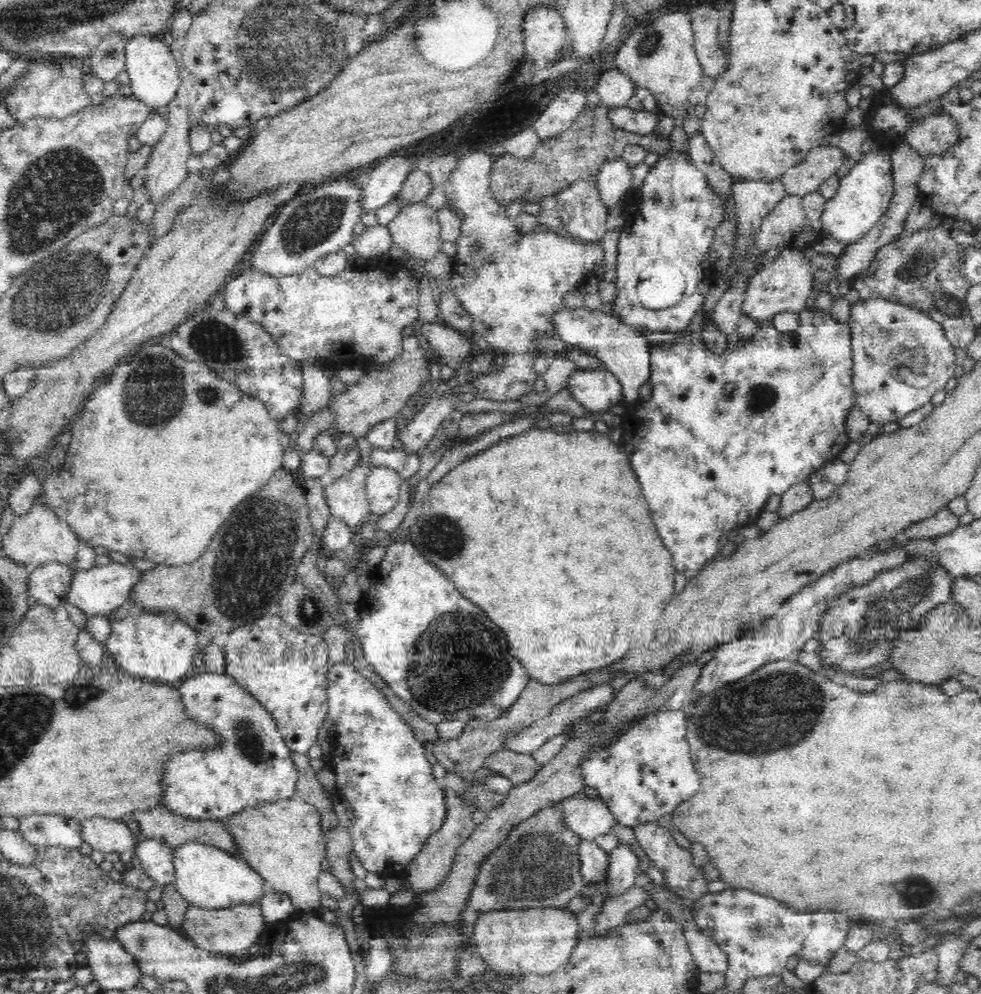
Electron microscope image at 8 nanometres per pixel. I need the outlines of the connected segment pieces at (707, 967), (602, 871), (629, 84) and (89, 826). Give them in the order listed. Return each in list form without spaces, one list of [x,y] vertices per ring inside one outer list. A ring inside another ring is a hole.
[[[696,922],[684,925],[684,935],[700,971],[725,974],[730,966],[728,956],[709,936],[700,932]]]
[[[594,841],[580,842],[581,874],[586,885],[598,885],[599,888],[608,886],[611,866],[610,854],[604,852]]]
[[[617,68],[599,77],[596,91],[602,101],[612,109],[627,107],[628,102],[636,96],[636,83]]]
[[[102,816],[86,818],[80,823],[83,842],[90,844],[93,850],[118,854],[134,850],[138,840],[128,825],[120,819],[108,819]]]

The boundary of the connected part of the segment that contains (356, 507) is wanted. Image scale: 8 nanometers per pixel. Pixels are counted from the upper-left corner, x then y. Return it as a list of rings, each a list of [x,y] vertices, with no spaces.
[[[355,437],[362,453],[362,462],[344,476],[325,482],[324,494],[331,515],[348,529],[357,531],[367,519],[372,518],[367,500],[366,479],[372,468],[367,461],[367,454],[372,446],[365,437]]]

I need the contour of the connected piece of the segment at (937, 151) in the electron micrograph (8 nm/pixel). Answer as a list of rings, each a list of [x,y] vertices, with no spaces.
[[[939,113],[927,116],[912,125],[903,141],[925,159],[938,157],[960,142],[961,132],[957,122]]]

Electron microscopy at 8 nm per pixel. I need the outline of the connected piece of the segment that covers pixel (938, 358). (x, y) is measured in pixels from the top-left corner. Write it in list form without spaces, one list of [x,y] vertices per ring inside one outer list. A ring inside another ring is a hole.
[[[884,298],[856,301],[851,308],[848,322],[852,334],[854,357],[854,389],[857,393],[859,410],[872,424],[899,422],[906,414],[931,403],[934,394],[943,390],[948,379],[956,372],[956,352],[940,323],[927,316],[920,309],[912,308]]]

